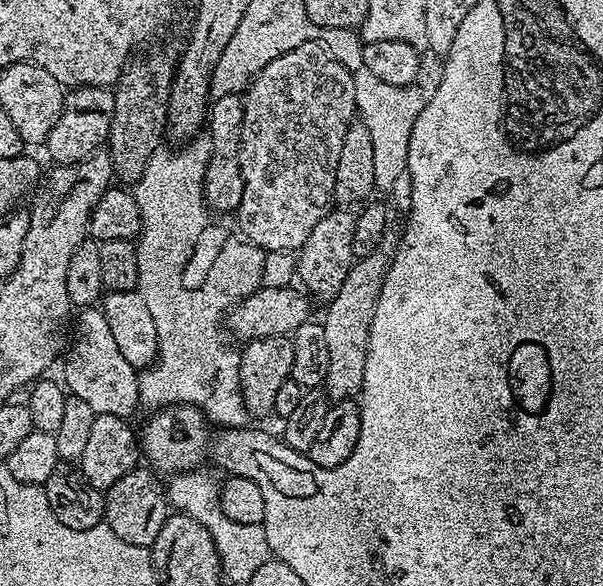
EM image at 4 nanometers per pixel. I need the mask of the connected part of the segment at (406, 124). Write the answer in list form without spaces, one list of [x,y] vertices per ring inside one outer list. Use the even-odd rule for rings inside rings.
[[[370,69],[354,71],[355,105],[358,118],[369,129],[369,137],[373,141],[373,177],[375,186],[381,192],[391,191],[399,183],[399,178],[407,175],[409,161],[409,137],[413,137],[413,125],[417,125],[417,117],[421,117],[421,109],[427,104],[428,96],[423,95],[419,85],[402,87],[388,85],[376,77]]]

